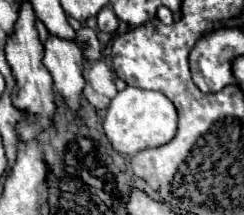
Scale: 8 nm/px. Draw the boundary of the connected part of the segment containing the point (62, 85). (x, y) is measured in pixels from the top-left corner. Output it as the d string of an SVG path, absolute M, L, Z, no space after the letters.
M50 33L44 41L44 65L54 79L54 89L72 109L78 109L78 99L86 81L82 77L82 49L76 41L60 39Z

